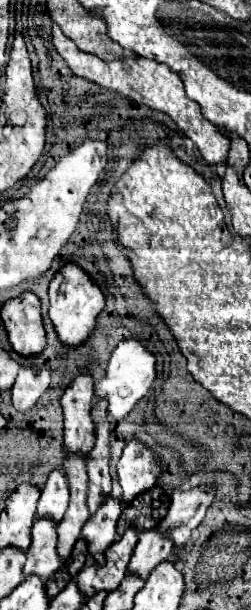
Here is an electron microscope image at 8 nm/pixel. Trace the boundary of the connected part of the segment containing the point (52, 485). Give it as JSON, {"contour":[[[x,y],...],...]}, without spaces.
{"contour":[[[62,470],[50,472],[46,486],[42,488],[42,496],[38,502],[38,516],[52,516],[54,520],[62,520],[64,512],[68,510],[68,480]]]}

